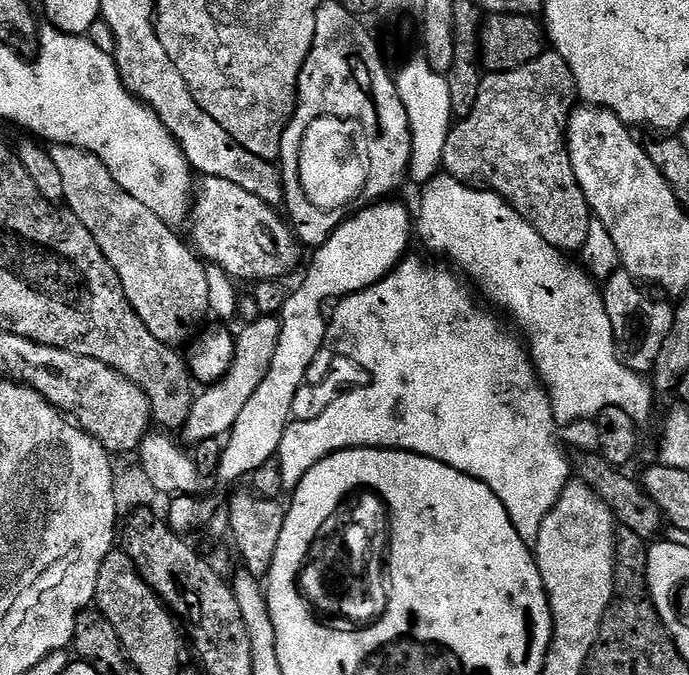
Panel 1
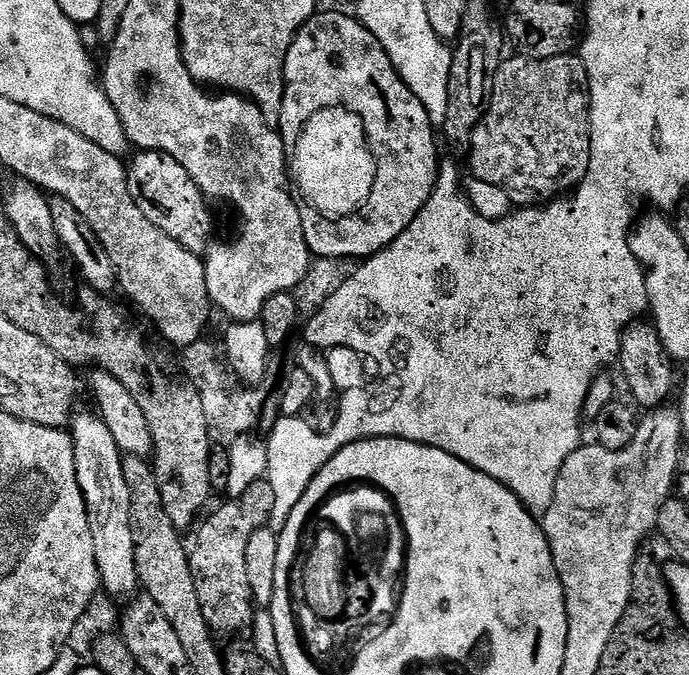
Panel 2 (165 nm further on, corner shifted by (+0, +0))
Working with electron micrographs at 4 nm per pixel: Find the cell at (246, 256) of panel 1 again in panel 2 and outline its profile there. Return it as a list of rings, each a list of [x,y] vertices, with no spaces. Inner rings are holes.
[[[140,150],[131,157],[128,169],[128,185],[130,196],[138,202],[138,210],[162,230],[174,242],[178,242],[186,250],[197,254],[207,253],[212,236],[212,216],[208,213],[209,201],[202,194],[202,190],[190,178],[186,166],[164,152],[150,152]]]

